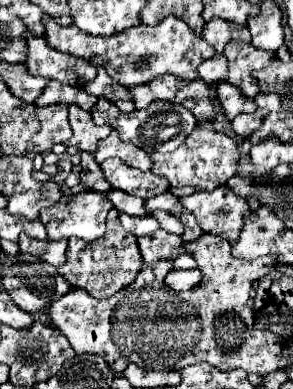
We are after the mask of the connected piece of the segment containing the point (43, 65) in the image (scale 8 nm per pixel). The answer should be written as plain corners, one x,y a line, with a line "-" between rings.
27,34
29,60
25,62
29,74
59,80
63,84
85,84
95,80
97,68
87,60
57,52
43,38

